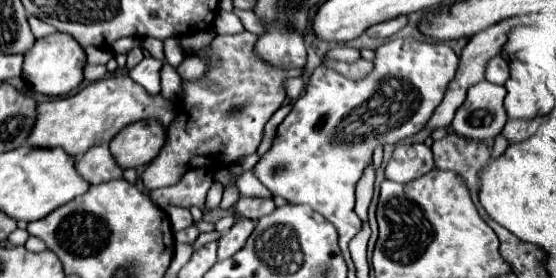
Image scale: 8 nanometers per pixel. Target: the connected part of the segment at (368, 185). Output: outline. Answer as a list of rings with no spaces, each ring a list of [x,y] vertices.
[[[372,165],[364,171],[362,179],[358,181],[358,187],[356,187],[356,215],[366,223],[368,217],[366,217],[366,211],[368,211],[368,205],[372,201],[372,193],[374,193],[374,171],[372,171]]]

